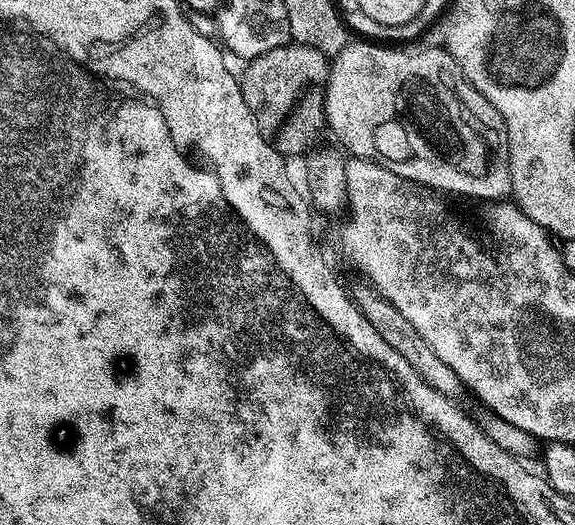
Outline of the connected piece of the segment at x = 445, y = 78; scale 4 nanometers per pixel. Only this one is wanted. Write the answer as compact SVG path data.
M350 40L340 53L333 55L330 62L330 75L326 81L326 121L325 125L339 138L341 149L355 158L369 158L386 165L392 172L404 176L408 180L428 186L435 192L463 194L466 198L490 198L486 200L502 200L510 194L510 157L508 156L508 132L504 128L504 120L476 88L460 72L456 60L441 45L422 46L419 50L403 48L398 44L379 44L374 40Z

